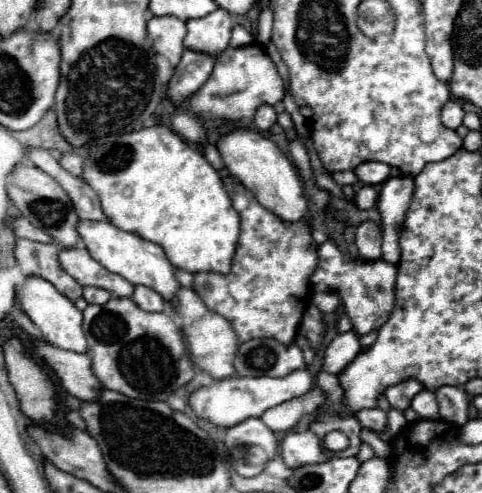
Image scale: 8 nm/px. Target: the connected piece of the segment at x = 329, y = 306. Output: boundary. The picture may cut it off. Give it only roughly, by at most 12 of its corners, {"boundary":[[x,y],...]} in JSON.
{"boundary":[[313,293],[311,303],[323,313],[333,313],[339,297],[333,293]]}

